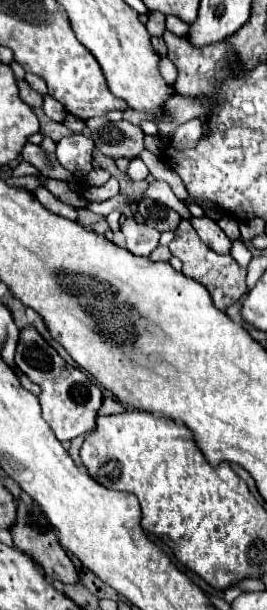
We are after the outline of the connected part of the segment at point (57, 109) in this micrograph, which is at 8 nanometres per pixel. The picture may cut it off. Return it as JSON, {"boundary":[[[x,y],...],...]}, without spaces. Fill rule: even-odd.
{"boundary":[[[46,95],[44,97],[44,113],[50,117],[50,119],[54,119],[54,121],[58,121],[58,123],[64,123],[64,119],[66,119],[66,111],[64,111],[64,107],[62,107],[62,103],[60,101],[56,101],[54,97],[50,97],[50,95]]]}

